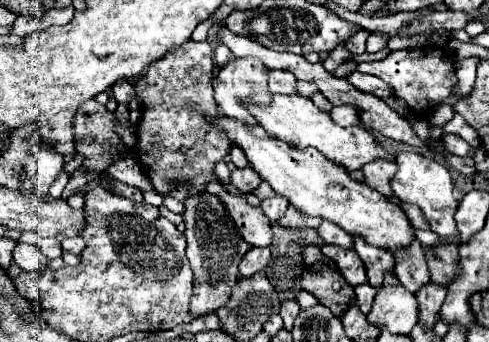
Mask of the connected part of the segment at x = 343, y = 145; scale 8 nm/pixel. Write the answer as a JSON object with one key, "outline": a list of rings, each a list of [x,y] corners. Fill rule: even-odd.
{"outline":[[[276,94],[276,96],[272,96],[270,104],[248,104],[246,108],[258,120],[258,124],[264,126],[264,130],[268,130],[268,134],[272,134],[272,136],[276,136],[276,138],[280,138],[284,142],[292,142],[298,148],[314,146],[328,160],[344,166],[348,172],[360,170],[368,160],[394,158],[394,156],[386,154],[374,142],[372,134],[364,126],[342,128],[342,126],[334,124],[330,114],[324,112],[324,110],[318,110],[310,98],[302,98],[302,96],[296,96],[296,94],[292,94],[292,96]]]}

